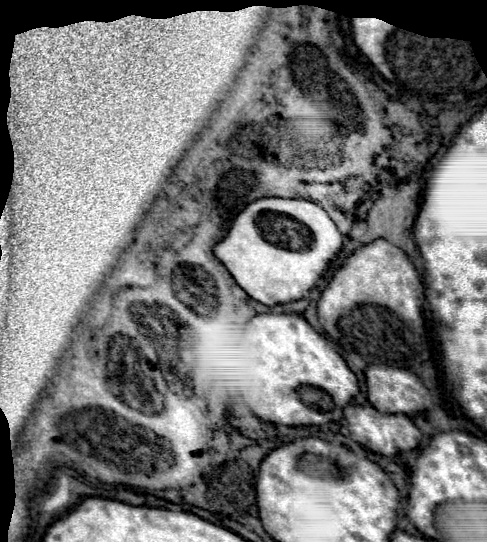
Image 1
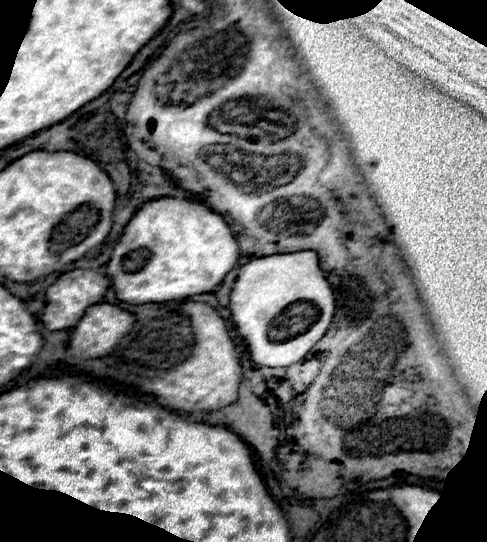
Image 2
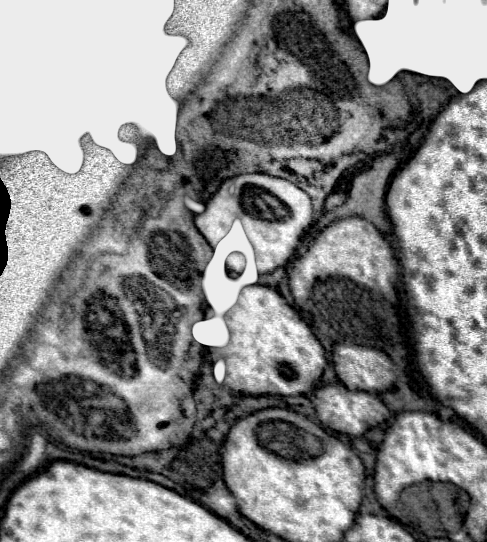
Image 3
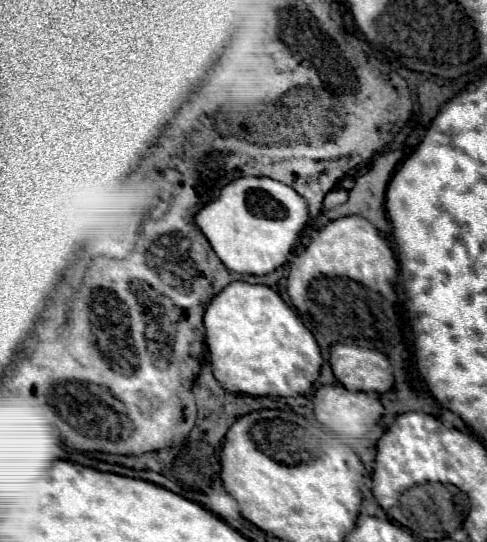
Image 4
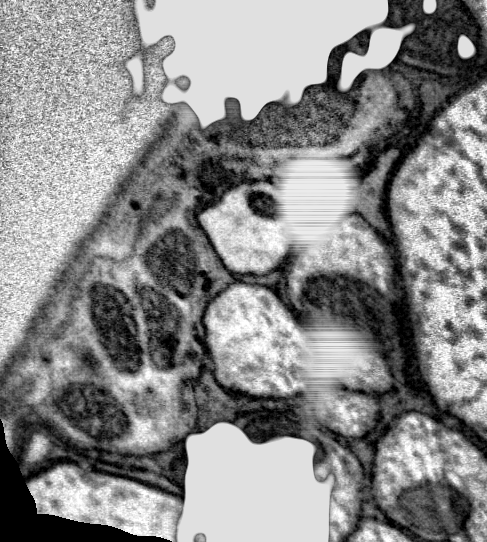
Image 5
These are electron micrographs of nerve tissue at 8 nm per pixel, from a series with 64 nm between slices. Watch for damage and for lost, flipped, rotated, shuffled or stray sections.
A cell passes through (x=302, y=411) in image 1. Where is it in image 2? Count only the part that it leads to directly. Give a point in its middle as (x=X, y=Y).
(x=192, y=250)

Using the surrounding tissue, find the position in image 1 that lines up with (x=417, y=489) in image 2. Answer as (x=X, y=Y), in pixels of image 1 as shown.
(x=361, y=38)

